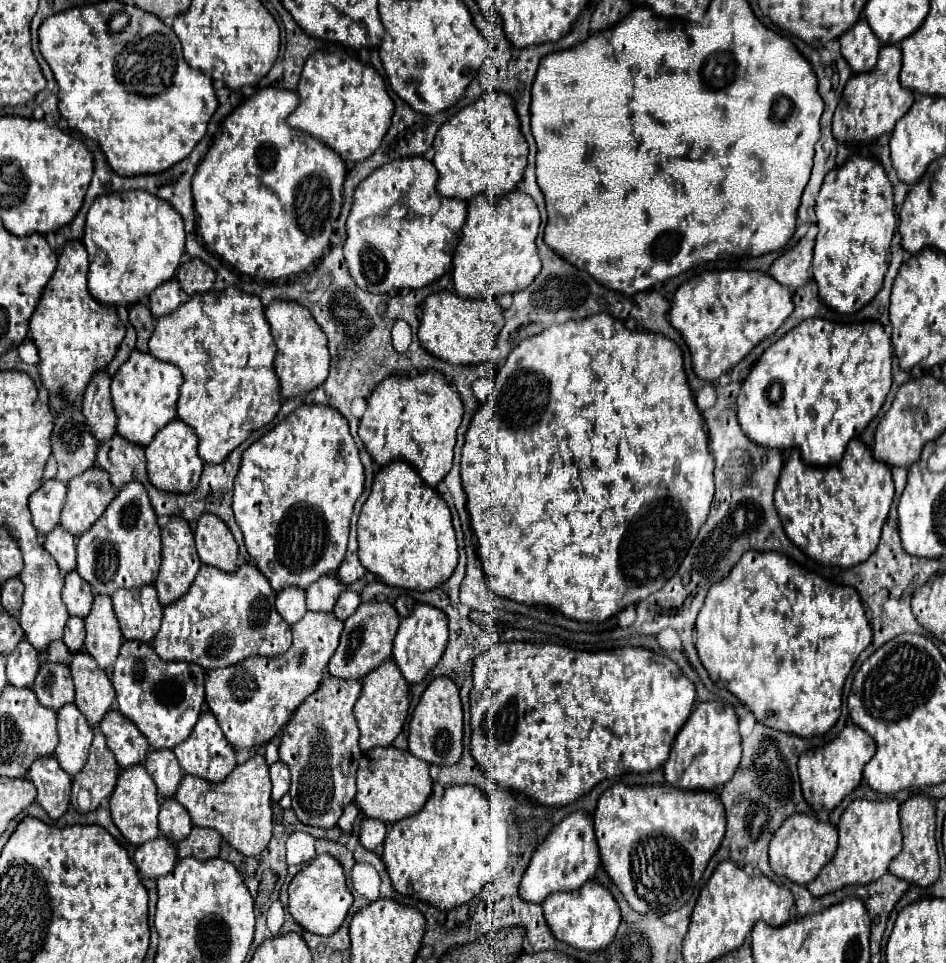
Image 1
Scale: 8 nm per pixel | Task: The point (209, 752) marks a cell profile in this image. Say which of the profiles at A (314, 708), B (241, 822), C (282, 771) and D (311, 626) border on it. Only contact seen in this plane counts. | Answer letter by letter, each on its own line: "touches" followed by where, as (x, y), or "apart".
A: apart
B: touches (210, 780)
C: apart
D: touches (221, 729)

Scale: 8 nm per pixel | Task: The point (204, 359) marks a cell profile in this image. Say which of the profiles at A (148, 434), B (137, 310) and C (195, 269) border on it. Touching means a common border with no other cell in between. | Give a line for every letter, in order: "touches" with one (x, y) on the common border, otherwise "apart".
A: touches (181, 376)
B: touches (151, 335)
C: touches (199, 293)

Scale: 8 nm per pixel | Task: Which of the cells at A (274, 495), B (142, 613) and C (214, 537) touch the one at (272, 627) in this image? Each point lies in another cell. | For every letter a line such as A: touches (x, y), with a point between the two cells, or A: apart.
A: touches (265, 577)
B: touches (159, 627)
C: touches (222, 569)

